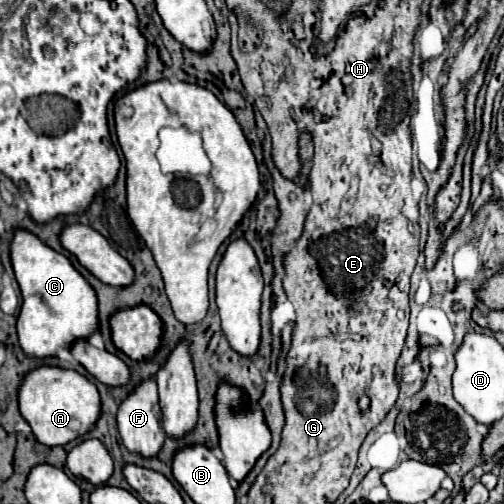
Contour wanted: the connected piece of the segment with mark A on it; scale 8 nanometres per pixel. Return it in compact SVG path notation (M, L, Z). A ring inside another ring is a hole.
M42 365L24 375L18 387L18 407L32 427L34 437L48 447L66 445L68 441L92 429L100 415L100 395L96 385L74 369Z

